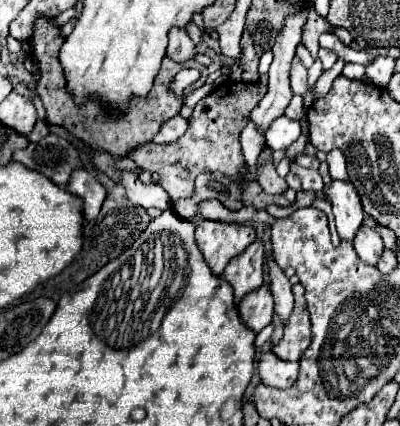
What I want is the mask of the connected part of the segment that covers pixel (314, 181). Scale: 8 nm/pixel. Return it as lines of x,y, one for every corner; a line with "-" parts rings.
291,162
291,172
295,172
301,182
303,182
303,190
321,190
323,188
323,178
317,170
309,170
309,168
303,168
299,166
297,162

